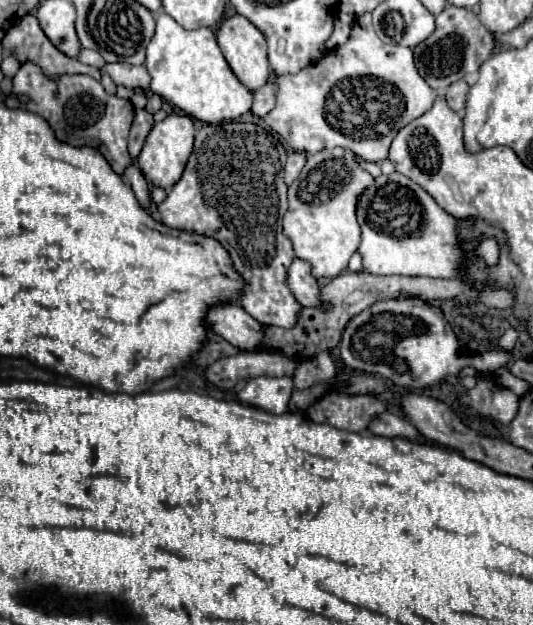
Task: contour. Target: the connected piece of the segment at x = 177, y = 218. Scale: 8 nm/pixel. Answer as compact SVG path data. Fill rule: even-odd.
M226 122L226 124L202 124L194 138L194 152L186 164L186 170L178 184L168 190L166 200L158 206L160 222L174 230L188 230L194 234L210 236L218 240L230 254L234 270L242 276L244 286L240 290L240 306L258 322L266 326L290 328L296 324L300 304L286 286L286 270L294 260L292 244L282 234L282 216L288 210L286 192L288 186L282 180L286 164L286 148L268 130L254 122Z

